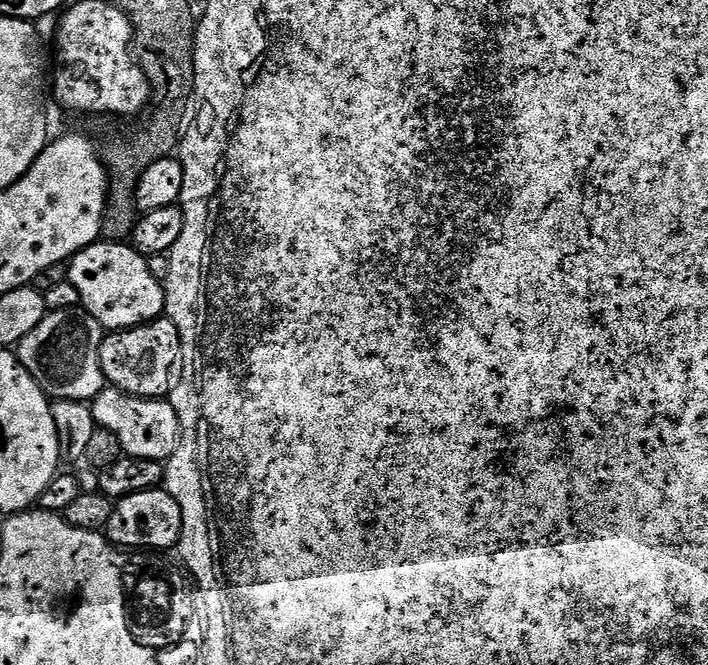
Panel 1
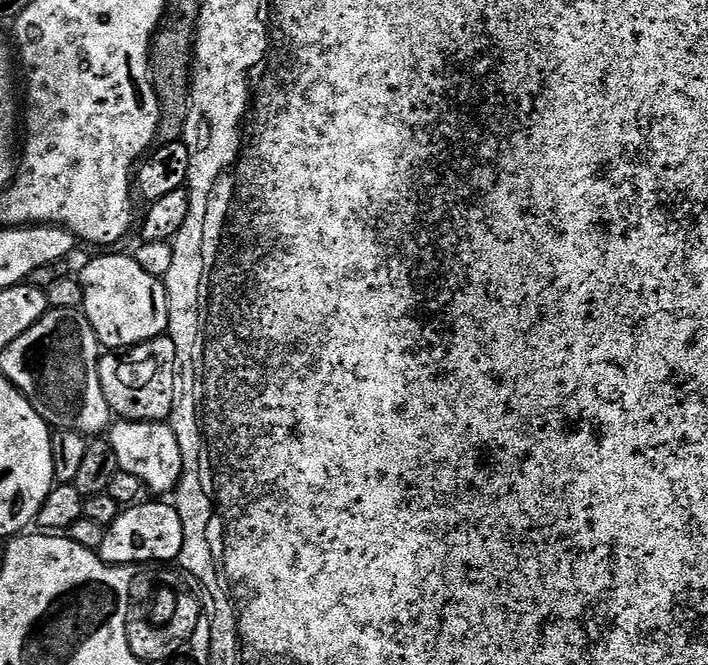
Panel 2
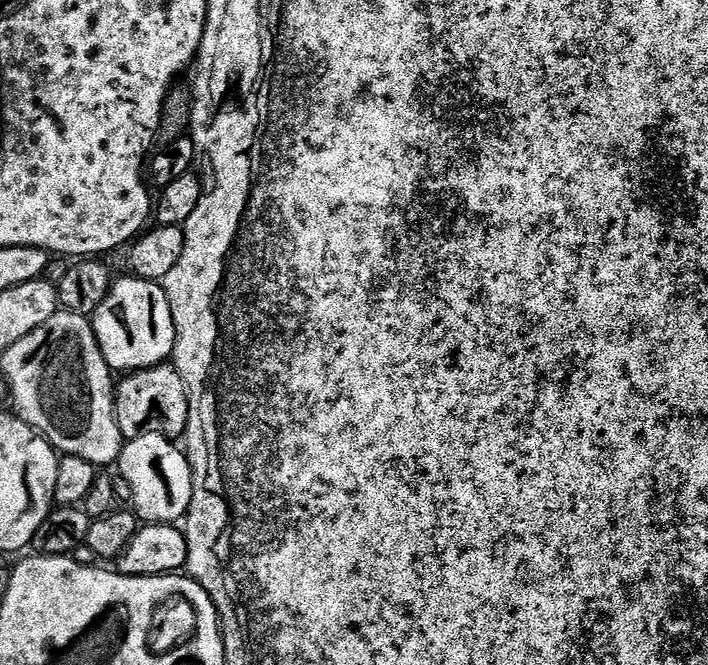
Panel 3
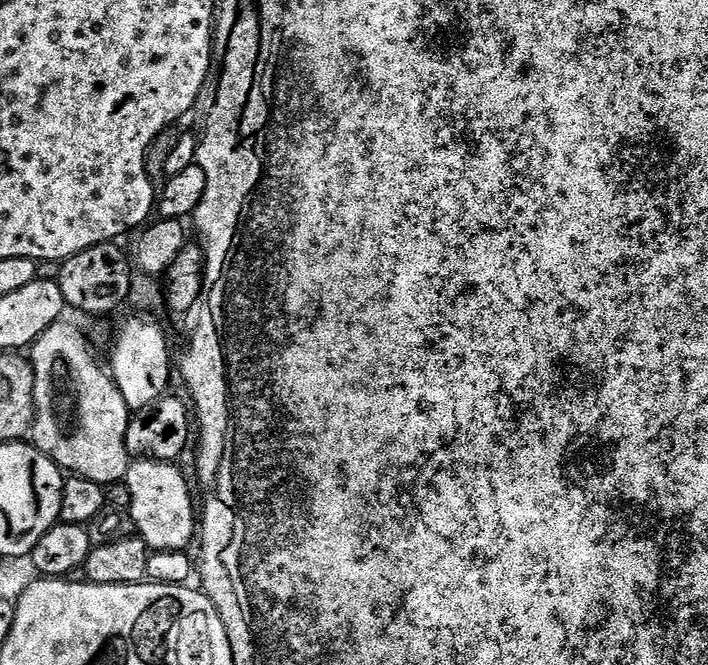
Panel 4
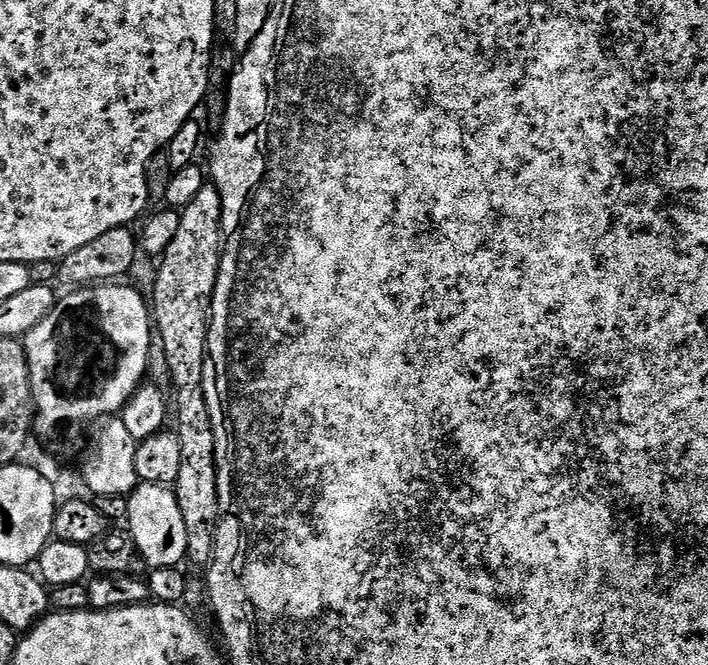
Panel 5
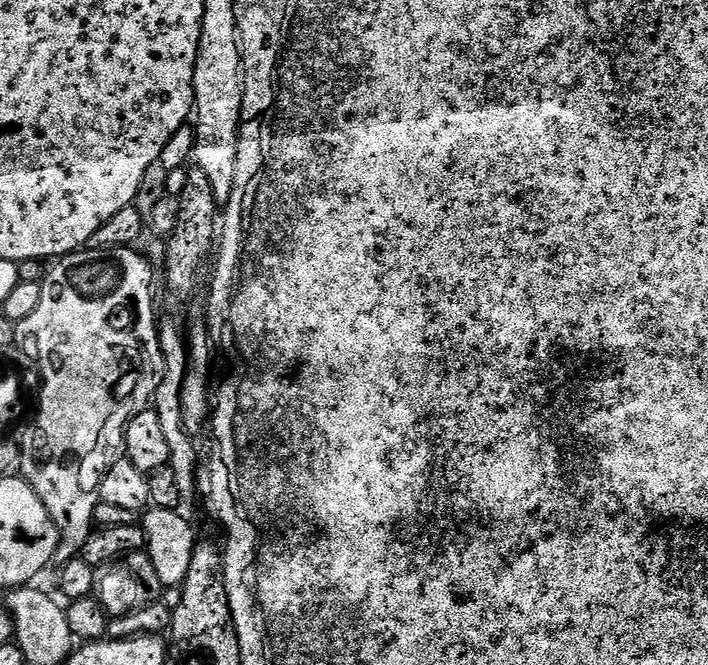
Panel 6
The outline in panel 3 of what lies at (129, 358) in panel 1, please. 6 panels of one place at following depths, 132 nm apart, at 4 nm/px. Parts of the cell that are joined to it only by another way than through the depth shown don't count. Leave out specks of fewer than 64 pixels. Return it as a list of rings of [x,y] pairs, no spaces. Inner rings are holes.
[[[171,363],[121,375],[114,388],[114,399],[118,430],[122,430],[125,441],[146,434],[158,434],[176,442],[188,428],[188,390],[184,386],[184,379]]]

